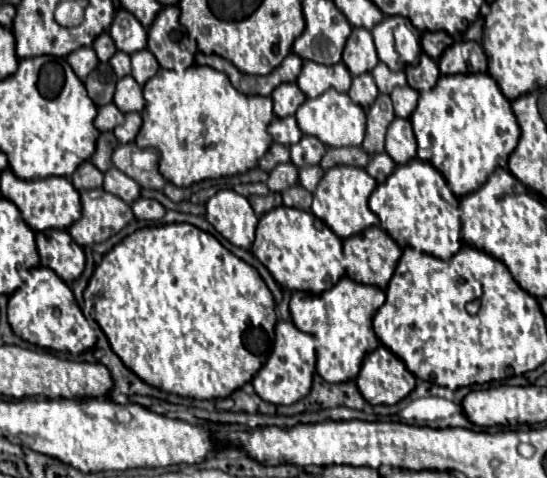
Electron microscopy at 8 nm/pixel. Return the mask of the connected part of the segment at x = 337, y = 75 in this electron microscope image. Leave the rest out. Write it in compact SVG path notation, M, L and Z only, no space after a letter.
M305 60L297 78L297 86L303 90L307 98L315 98L329 88L335 88L337 92L347 92L351 86L351 74L347 72L347 66L341 62L333 66L323 66Z

